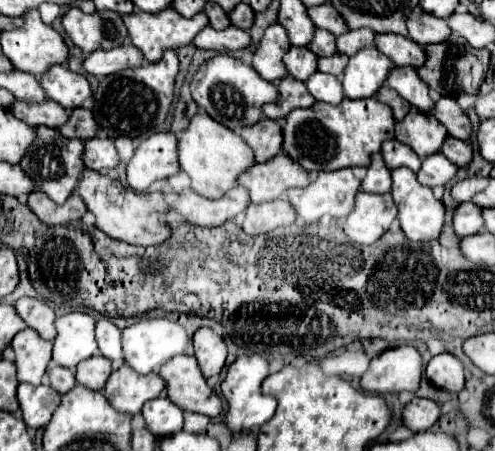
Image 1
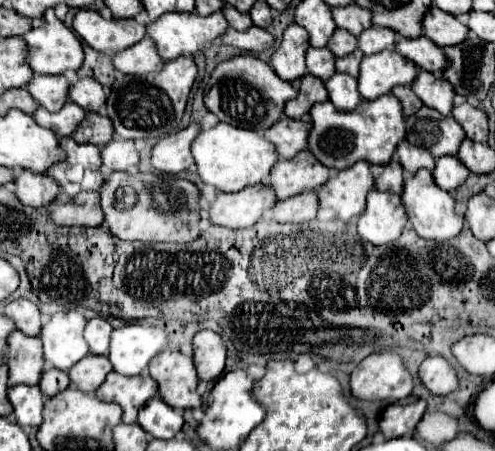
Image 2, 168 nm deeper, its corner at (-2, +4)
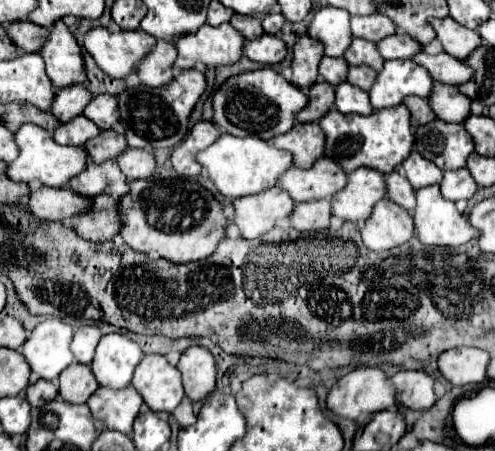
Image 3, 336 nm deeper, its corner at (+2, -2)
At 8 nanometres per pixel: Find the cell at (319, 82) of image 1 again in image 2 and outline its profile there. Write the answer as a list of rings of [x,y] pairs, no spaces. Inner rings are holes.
[[[336,72],[334,76],[330,76],[324,82],[330,100],[334,102],[334,106],[338,106],[338,110],[354,110],[358,106],[358,102],[362,100],[362,96],[358,94],[358,82],[354,76],[350,74],[340,74]]]

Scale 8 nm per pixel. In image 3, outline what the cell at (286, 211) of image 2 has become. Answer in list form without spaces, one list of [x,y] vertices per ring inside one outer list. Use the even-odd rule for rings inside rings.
[[[312,200],[296,204],[290,220],[296,230],[324,230],[330,226],[332,216],[332,202],[330,200]]]

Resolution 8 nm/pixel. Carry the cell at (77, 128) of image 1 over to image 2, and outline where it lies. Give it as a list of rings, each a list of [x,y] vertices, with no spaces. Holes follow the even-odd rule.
[[[86,112],[86,118],[76,126],[72,138],[78,144],[94,144],[94,146],[104,146],[106,142],[112,140],[114,128],[110,118],[96,114],[96,112]]]

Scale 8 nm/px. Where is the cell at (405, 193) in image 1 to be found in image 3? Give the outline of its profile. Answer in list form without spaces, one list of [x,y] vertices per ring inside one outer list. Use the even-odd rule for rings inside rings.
[[[438,184],[416,190],[416,200],[414,224],[422,244],[454,248],[478,238],[476,228],[456,210],[454,202],[442,198]]]

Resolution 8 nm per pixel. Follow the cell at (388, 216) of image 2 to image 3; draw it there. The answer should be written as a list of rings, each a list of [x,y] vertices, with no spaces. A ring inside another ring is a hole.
[[[384,198],[376,204],[372,216],[366,220],[362,228],[362,240],[370,250],[390,250],[406,244],[414,236],[414,220],[412,216]]]

